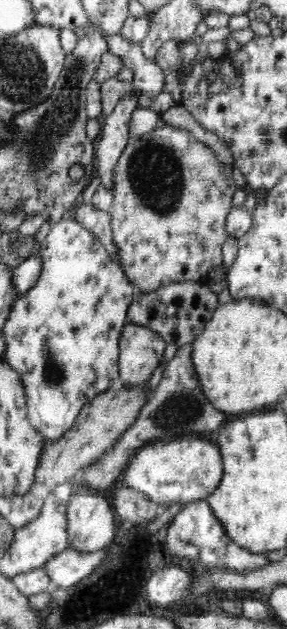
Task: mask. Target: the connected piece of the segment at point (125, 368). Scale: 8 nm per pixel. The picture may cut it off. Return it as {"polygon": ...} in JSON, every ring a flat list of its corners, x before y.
{"polygon":[[127,322,119,338,119,376,125,387,144,385,158,368,167,344,152,328]]}

